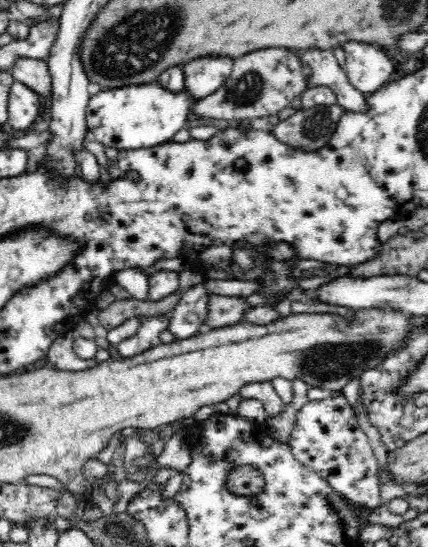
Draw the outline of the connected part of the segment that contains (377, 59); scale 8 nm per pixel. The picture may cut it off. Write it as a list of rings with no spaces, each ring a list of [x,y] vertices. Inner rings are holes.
[[[347,41],[340,46],[345,51],[343,70],[350,83],[369,97],[388,83],[397,71],[396,64],[387,56],[386,50],[359,41]]]

